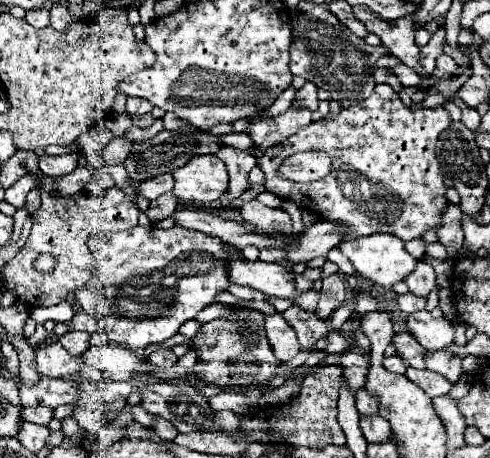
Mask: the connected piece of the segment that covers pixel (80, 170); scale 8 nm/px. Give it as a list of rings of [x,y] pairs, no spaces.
[[[79,165],[73,173],[65,175],[65,177],[59,177],[55,187],[59,187],[59,195],[73,195],[77,191],[83,191],[83,187],[95,177],[97,169],[91,167],[91,165]]]

